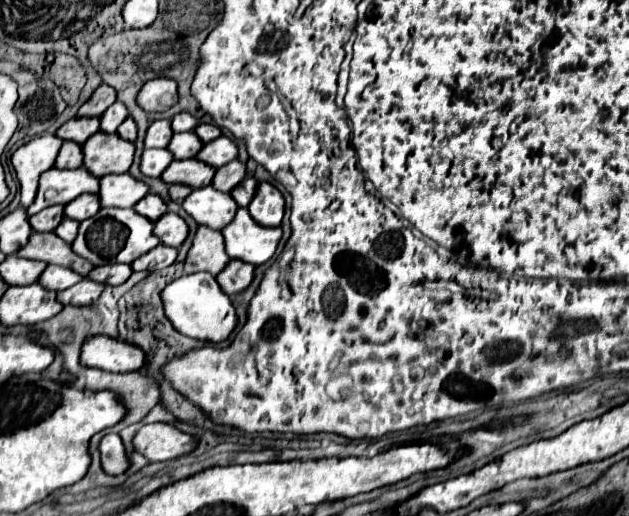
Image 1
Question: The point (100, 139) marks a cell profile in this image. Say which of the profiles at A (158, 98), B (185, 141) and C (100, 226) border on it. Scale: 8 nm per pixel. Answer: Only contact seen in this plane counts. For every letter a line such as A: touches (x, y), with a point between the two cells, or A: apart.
A: apart
B: apart
C: apart

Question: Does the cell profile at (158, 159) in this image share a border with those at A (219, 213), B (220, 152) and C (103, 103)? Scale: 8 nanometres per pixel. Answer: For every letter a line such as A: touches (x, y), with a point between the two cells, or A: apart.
A: apart
B: apart
C: apart

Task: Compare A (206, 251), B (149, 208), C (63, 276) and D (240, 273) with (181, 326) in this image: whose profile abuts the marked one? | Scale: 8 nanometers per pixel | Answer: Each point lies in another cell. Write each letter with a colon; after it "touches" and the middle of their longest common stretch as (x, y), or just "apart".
A: touches (201, 271)
B: apart
C: apart
D: touches (221, 288)

